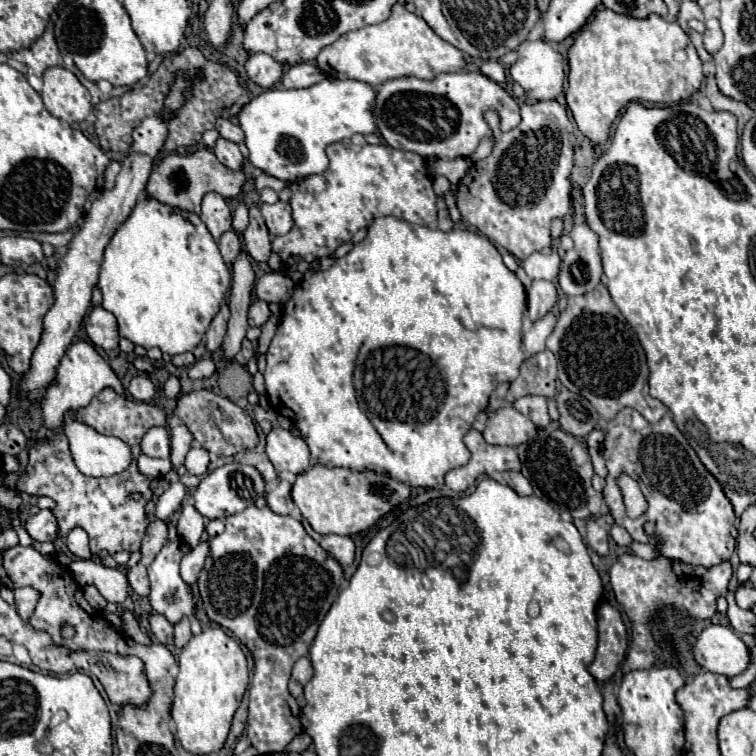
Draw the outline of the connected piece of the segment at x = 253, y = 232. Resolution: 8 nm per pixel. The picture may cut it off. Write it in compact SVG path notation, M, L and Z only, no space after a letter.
M256 204L250 206L250 224L242 234L244 238L244 248L246 252L256 260L256 262L266 262L270 256L270 234L268 228L262 220L262 214Z

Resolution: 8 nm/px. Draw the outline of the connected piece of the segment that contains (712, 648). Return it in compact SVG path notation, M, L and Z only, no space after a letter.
M720 624L706 626L698 634L694 642L694 658L704 670L728 678L742 674L750 660L748 648L736 632Z

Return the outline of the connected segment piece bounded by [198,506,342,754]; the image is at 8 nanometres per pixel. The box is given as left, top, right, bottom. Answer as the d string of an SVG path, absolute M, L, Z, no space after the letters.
M248 506L244 512L224 520L226 530L210 540L210 554L198 578L198 590L208 618L230 630L254 656L254 676L248 690L248 726L246 736L260 754L284 752L286 746L302 732L300 708L288 694L288 680L294 662L308 656L318 624L338 596L342 566L308 536L302 522L294 516L274 514L268 506Z

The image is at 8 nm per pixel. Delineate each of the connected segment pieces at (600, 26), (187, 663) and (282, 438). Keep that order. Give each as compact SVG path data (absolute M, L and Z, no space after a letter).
M608 8L596 12L592 24L580 30L574 44L568 50L568 90L566 102L578 124L580 132L594 144L604 144L610 136L614 118L630 102L654 102L672 106L698 92L704 80L702 62L688 40L688 34L674 22L666 22L660 16L650 16L648 20L636 20L630 16L620 16Z
M220 626L214 628L204 628L200 634L194 634L190 642L184 646L180 658L180 674L174 684L174 706L172 706L172 718L176 724L176 738L180 740L182 748L192 752L192 754L212 754L218 752L228 736L232 716L236 708L240 706L240 700L248 688L248 666L246 666L246 656L240 648L240 644L226 634Z
M278 426L272 428L268 434L266 456L278 474L284 470L292 474L302 474L310 466L310 452L304 440Z

